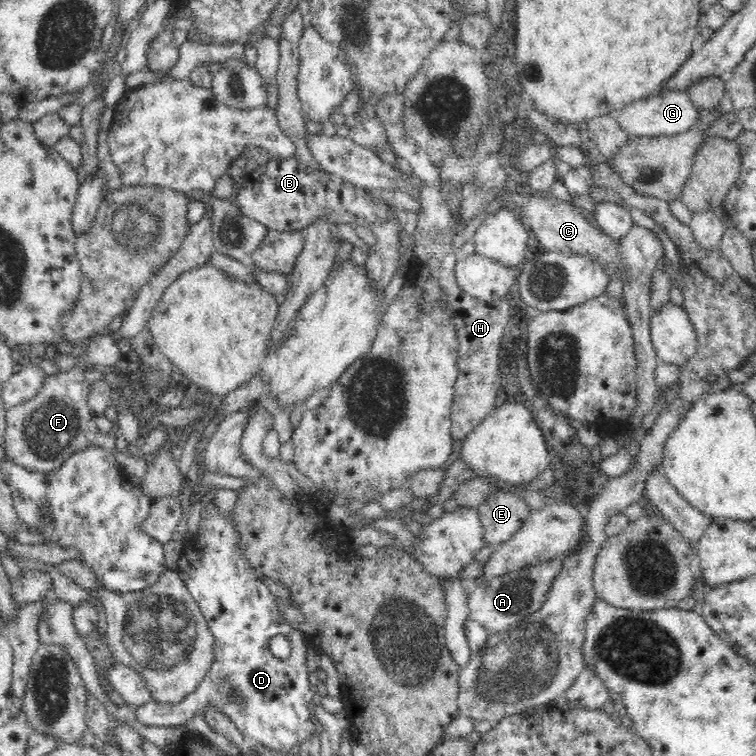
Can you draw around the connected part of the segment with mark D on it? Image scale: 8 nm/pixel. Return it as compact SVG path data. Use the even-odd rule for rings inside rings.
M208 501L206 504L206 508L200 514L201 518L199 521L199 526L197 532L192 535L187 535L185 537L184 547L182 549L181 560L179 568L176 570L179 575L182 577L184 584L187 586L187 589L191 592L193 599L198 603L206 622L208 623L210 632L212 636L215 638L214 641L214 654L213 659L214 662L210 667L210 670L206 673L204 680L196 687L196 690L193 693L190 693L182 702L178 702L178 704L170 704L165 705L161 709L159 709L156 701L150 701L142 706L139 706L134 709L136 713L136 720L141 722L146 726L156 726L157 724L162 724L163 726L181 726L186 724L192 716L200 716L200 714L204 715L206 712L206 708L208 706L213 706L217 708L222 714L225 714L230 720L235 722L235 725L238 727L238 730L242 732L243 736L246 738L252 738L257 744L263 744L266 748L271 748L272 750L278 750L280 753L289 753L292 746L295 744L301 744L304 741L307 741L307 738L310 738L312 735L319 734L319 726L316 723L314 717L312 717L312 698L315 695L316 691L314 687L308 681L309 672L306 666L307 661L307 648L310 645L307 642L307 639L304 636L302 631L297 631L293 629L288 623L288 621L283 620L278 612L278 600L275 598L276 596L270 592L270 588L266 581L260 581L260 576L264 578L264 576L260 575L250 564L246 558L246 555L242 553L242 549L238 549L238 531L236 531L236 527L234 527L234 522L232 520L232 516L234 516L234 510L229 511L228 513L222 513L216 504L213 501ZM284 635L290 643L292 643L292 652L290 652L290 656L288 658L276 658L272 652L270 652L269 640L272 636Z

